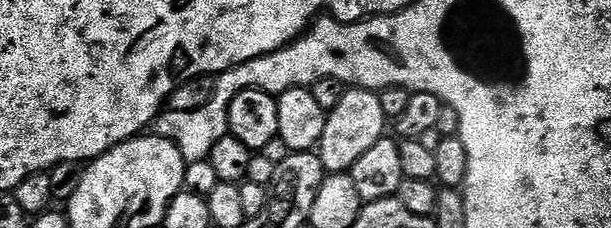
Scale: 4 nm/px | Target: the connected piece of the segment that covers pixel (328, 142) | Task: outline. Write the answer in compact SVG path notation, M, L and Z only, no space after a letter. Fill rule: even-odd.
M351 87L344 94L344 98L340 98L337 106L326 113L324 134L316 151L320 162L324 162L327 173L349 173L350 168L356 166L356 162L368 150L372 150L372 146L376 146L376 142L383 140L387 135L386 127L388 121L380 106L379 93L369 88Z

